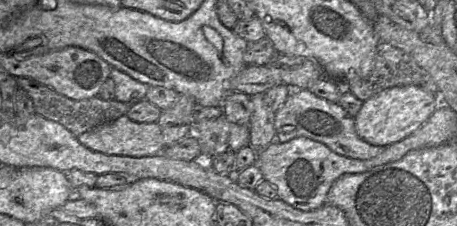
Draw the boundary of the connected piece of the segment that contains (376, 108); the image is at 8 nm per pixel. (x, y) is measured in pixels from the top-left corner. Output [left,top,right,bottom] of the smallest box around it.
[354,86,439,147]

